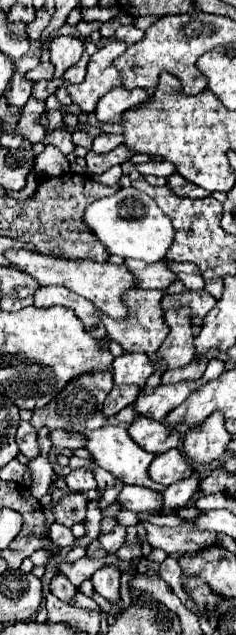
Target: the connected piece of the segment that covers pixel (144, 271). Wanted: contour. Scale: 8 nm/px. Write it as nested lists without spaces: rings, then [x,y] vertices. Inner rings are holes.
[[[124,260],[124,264],[134,274],[138,288],[144,288],[144,290],[150,290],[150,288],[166,290],[170,282],[176,280],[176,276],[168,270],[164,262],[146,264],[142,260]]]

